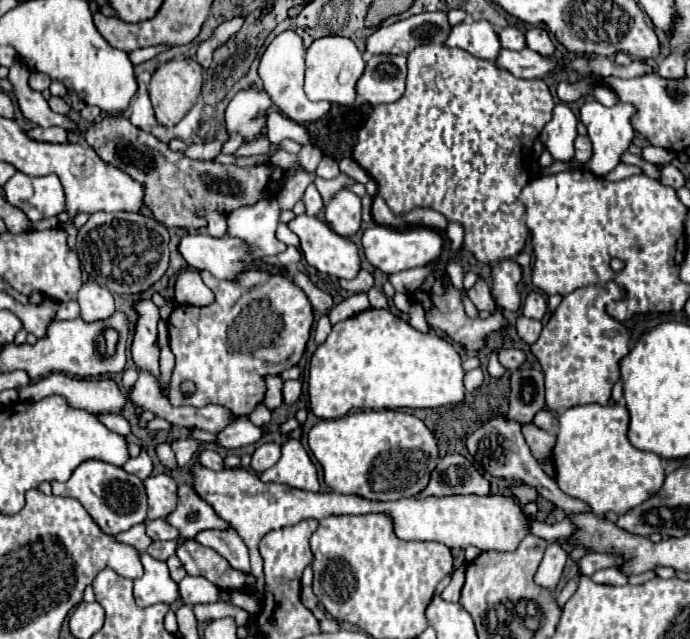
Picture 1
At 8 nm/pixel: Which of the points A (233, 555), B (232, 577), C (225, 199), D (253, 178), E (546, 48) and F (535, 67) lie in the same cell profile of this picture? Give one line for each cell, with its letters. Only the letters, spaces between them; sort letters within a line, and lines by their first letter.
A
B
C D
E
F

